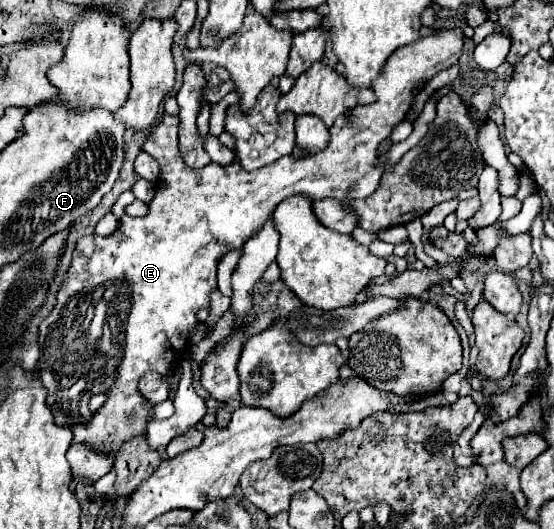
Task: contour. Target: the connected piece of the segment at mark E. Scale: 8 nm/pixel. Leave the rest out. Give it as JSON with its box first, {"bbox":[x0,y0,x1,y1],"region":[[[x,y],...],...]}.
{"bbox":[40,26,464,454],"region":[[[458,26],[440,28],[432,36],[402,46],[388,58],[380,78],[376,78],[376,88],[380,88],[378,100],[368,106],[356,106],[348,118],[336,118],[330,128],[332,140],[326,150],[304,158],[284,156],[254,172],[246,172],[240,162],[236,162],[236,156],[228,166],[210,164],[202,170],[188,168],[179,150],[179,117],[164,114],[160,118],[142,146],[142,150],[160,164],[156,196],[148,204],[148,214],[142,218],[122,216],[118,228],[110,236],[92,234],[76,242],[70,268],[56,294],[56,306],[40,324],[40,380],[48,390],[48,406],[56,422],[72,430],[76,444],[82,442],[100,452],[116,454],[124,442],[144,432],[144,422],[152,408],[140,396],[138,380],[146,372],[166,374],[170,364],[184,360],[186,350],[190,348],[190,344],[186,344],[188,332],[198,322],[196,312],[210,306],[210,292],[216,288],[218,258],[244,246],[244,242],[266,224],[278,202],[288,196],[306,194],[312,200],[358,200],[376,192],[382,178],[376,156],[378,144],[406,118],[414,100],[414,90],[426,86],[434,74],[454,66],[462,56],[462,48],[464,32]]]}

